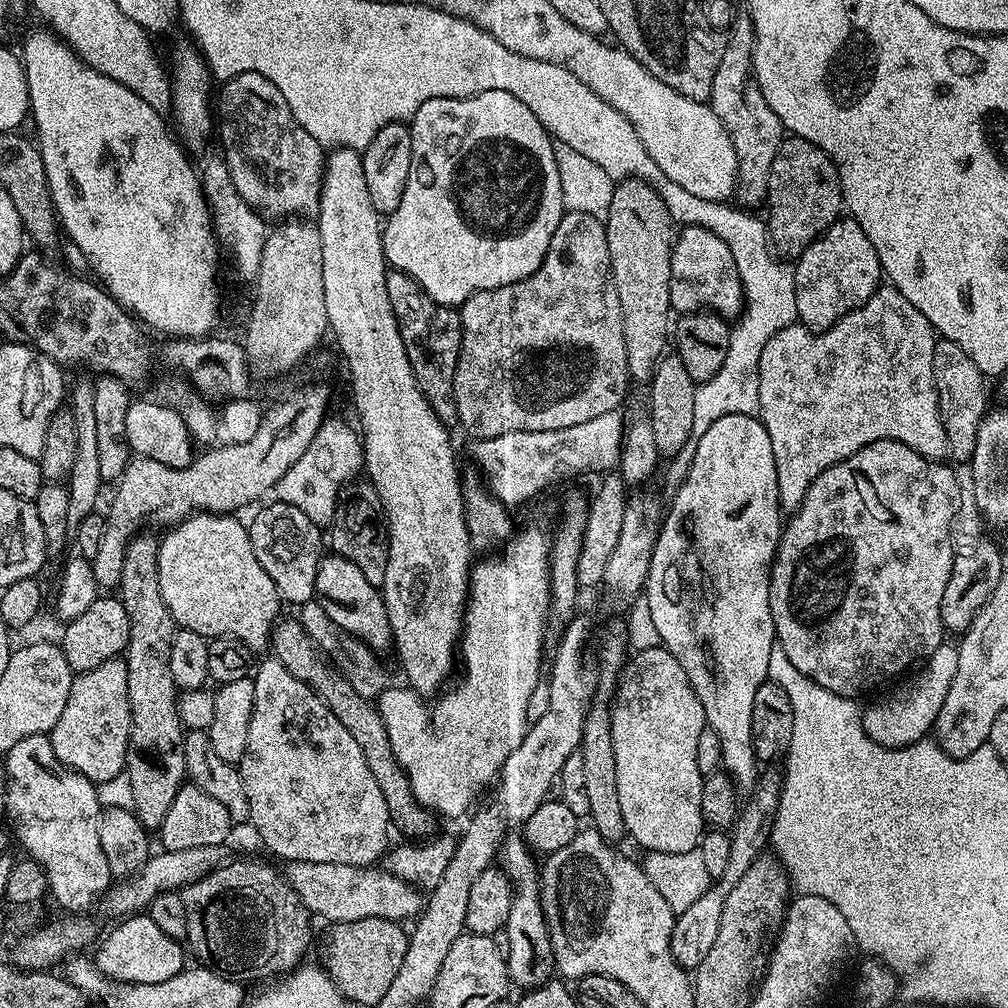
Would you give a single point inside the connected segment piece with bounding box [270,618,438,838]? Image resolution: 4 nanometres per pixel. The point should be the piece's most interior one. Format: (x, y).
(290, 644)

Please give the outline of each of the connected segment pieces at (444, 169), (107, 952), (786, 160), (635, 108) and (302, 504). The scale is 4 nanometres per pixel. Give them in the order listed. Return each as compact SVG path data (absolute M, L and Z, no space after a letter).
M486 90L482 94L474 94L459 100L458 98L430 98L418 106L416 115L410 121L412 129L412 161L410 162L410 178L406 182L406 194L402 194L402 202L398 202L398 210L394 210L383 225L384 258L395 271L405 272L434 302L449 306L465 304L473 294L482 290L490 290L498 286L513 284L524 280L546 258L546 250L550 246L550 238L554 238L554 230L558 230L558 222L566 211L562 202L562 182L558 182L558 162L554 158L554 143L551 136L530 114L514 94L506 94L506 90Z
M133 914L117 924L120 925L101 942L100 949L94 955L96 968L102 970L104 976L127 984L161 984L186 967L185 945L168 934L162 934L147 914Z
M785 135L784 141L774 154L774 166L770 166L768 175L768 198L766 201L766 223L768 225L768 243L777 257L788 262L795 262L811 244L831 226L835 220L841 219L844 208L844 195L840 189L838 170L834 162L814 142L806 142L806 138Z
M583 32L564 68L626 117L646 146L646 154L658 162L658 170L670 182L678 182L698 198L727 201L736 191L736 155L718 114L705 101L691 100L666 82L658 82L623 48L611 48L602 41L600 36Z
M325 419L318 434L314 434L306 454L302 454L302 458L298 458L298 462L286 470L274 489L275 495L280 495L277 496L279 503L298 506L298 510L302 510L310 522L321 526L331 525L332 519L336 517L336 499L340 487L359 477L364 466L364 445L359 431L344 420L332 419Z

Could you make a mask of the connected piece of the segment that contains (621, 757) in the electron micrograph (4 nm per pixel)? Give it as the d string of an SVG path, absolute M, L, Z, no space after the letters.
M662 646L635 653L617 679L611 710L614 774L618 774L618 803L622 805L625 833L648 852L682 854L699 848L700 837L706 831L702 818L705 773L700 772L700 735L706 732L706 721L702 702L698 702L698 694L694 694L690 678L686 678L686 670L682 670L678 658Z

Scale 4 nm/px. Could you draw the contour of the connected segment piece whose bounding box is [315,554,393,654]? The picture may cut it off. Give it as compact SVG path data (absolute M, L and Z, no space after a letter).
M335 554L321 555L315 599L341 630L349 632L351 636L357 636L373 652L384 654L387 648L389 651L393 647L390 618L386 614L381 589L366 582L366 574L362 574L362 570L354 566L354 562Z

